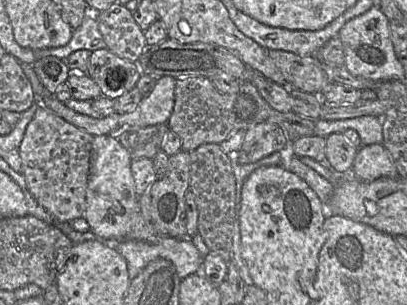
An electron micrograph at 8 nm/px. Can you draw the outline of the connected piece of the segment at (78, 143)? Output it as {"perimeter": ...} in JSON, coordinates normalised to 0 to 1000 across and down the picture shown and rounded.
{"perimeter":[[[108,348],[91,351],[66,410],[49,475],[52,570],[88,662],[150,728],[177,728],[209,702],[229,459],[229,443]]]}

